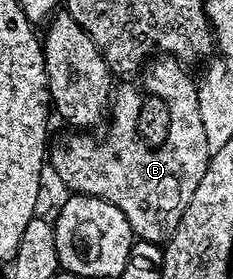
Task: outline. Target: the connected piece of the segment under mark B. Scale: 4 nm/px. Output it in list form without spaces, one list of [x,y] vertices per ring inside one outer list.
[[[158,56],[153,60],[147,61],[144,69],[141,71],[140,79],[142,78],[142,86],[151,94],[152,97],[158,98],[158,122],[162,125],[162,139],[159,140],[155,146],[149,146],[146,143],[146,138],[142,135],[142,94],[134,86],[117,87],[116,93],[112,98],[112,105],[109,109],[108,125],[110,127],[106,130],[106,135],[103,136],[102,142],[98,138],[93,138],[93,133],[90,132],[70,132],[66,134],[58,143],[51,145],[48,150],[48,166],[49,169],[54,169],[53,177],[60,181],[70,194],[87,194],[90,198],[102,198],[105,202],[116,204],[116,208],[120,208],[120,212],[124,212],[124,216],[128,220],[128,224],[134,229],[135,239],[143,242],[156,242],[159,244],[165,243],[176,232],[176,228],[182,223],[184,216],[184,208],[188,208],[188,200],[192,200],[192,192],[196,192],[196,188],[200,185],[200,179],[204,176],[204,172],[210,163],[211,151],[208,146],[208,139],[204,136],[204,123],[200,120],[200,104],[197,103],[198,87],[195,79],[190,79],[190,74],[186,70],[187,67],[183,65],[177,58],[169,56]]]

